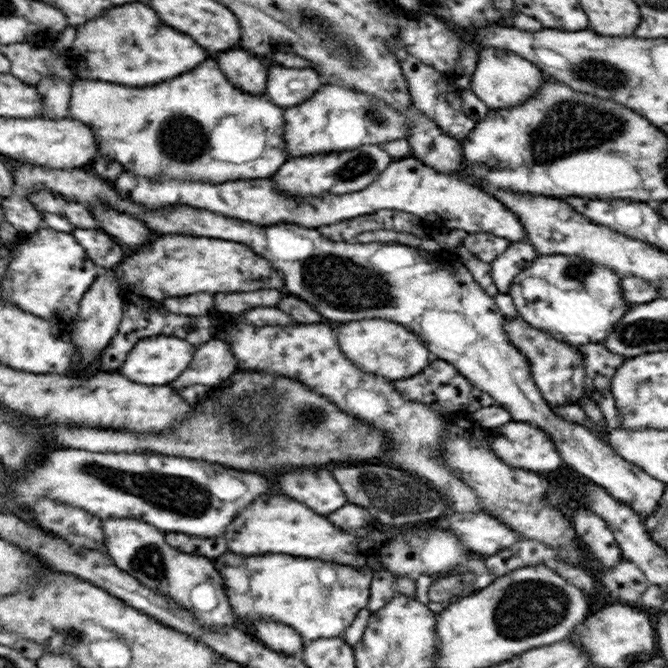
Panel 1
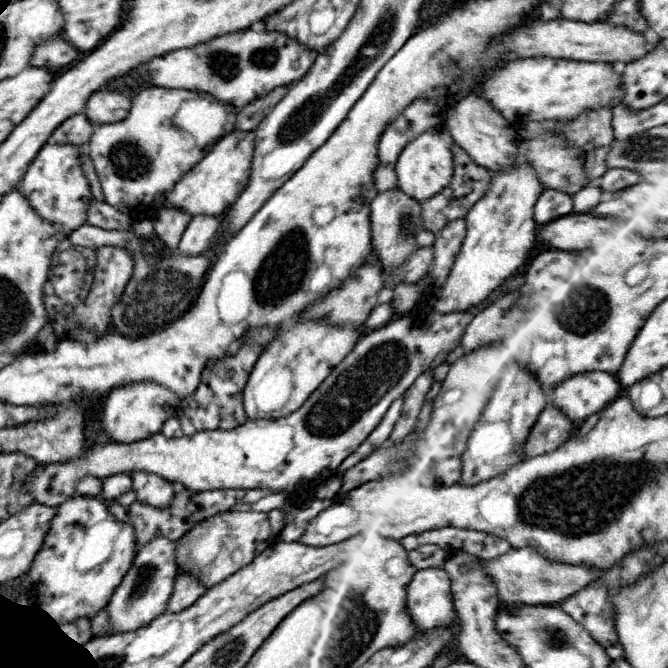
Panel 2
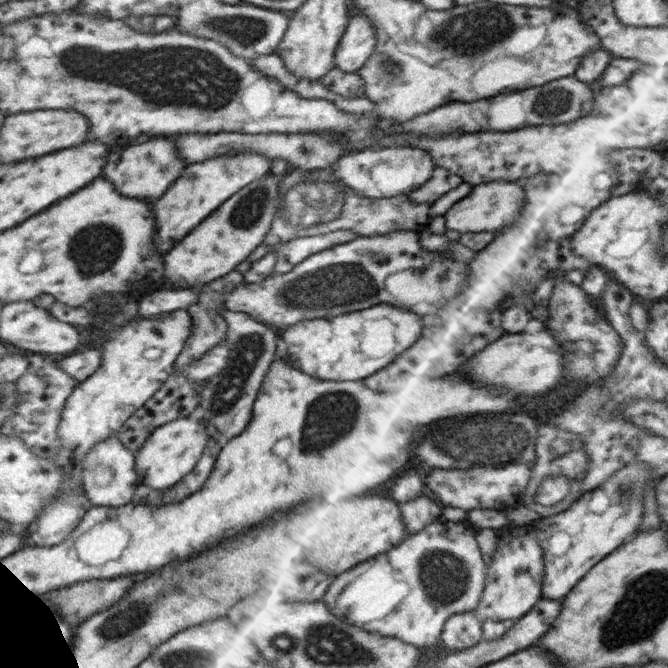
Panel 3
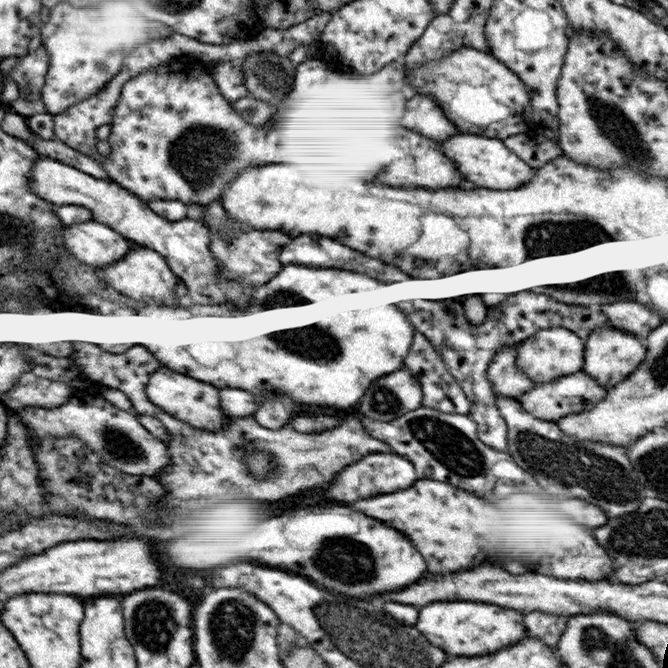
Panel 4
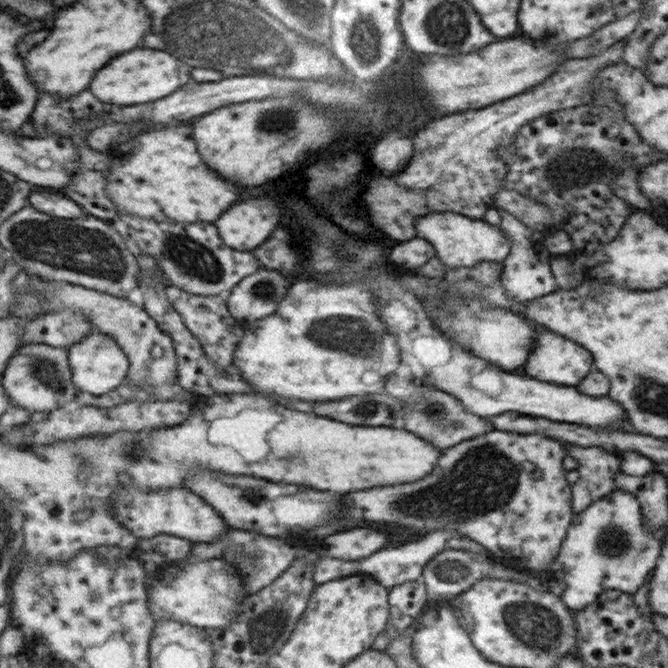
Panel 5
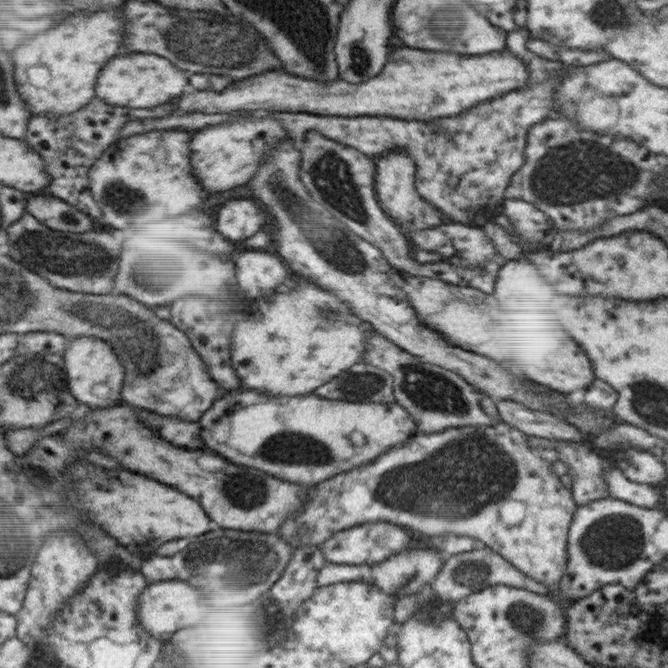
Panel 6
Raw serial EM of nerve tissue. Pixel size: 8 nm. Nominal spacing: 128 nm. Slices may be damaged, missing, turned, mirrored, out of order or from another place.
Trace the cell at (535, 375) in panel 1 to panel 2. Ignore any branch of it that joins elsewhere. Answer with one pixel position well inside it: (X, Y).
(153, 489)

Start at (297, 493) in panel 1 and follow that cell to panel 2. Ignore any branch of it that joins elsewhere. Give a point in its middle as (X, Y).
(200, 232)

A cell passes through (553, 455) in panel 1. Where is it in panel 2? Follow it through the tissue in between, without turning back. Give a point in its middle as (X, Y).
(138, 410)

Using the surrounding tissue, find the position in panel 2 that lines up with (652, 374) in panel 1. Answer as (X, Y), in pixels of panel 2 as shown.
(98, 572)

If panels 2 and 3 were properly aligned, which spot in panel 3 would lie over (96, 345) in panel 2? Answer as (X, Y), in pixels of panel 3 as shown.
(564, 420)

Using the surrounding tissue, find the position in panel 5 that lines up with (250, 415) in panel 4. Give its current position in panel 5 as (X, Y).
(408, 245)

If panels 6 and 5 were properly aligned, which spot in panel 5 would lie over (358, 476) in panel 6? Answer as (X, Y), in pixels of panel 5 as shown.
(355, 493)

